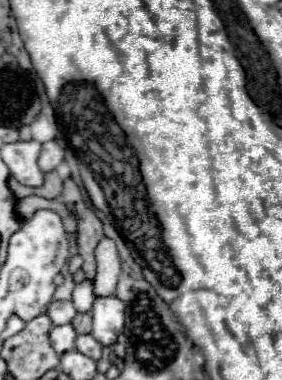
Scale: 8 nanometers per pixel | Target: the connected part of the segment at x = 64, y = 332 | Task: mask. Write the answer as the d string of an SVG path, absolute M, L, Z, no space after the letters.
M58 325L58 327L52 327L50 331L50 345L54 347L54 351L58 355L66 353L66 351L72 351L74 349L74 341L76 341L76 331L72 325Z

